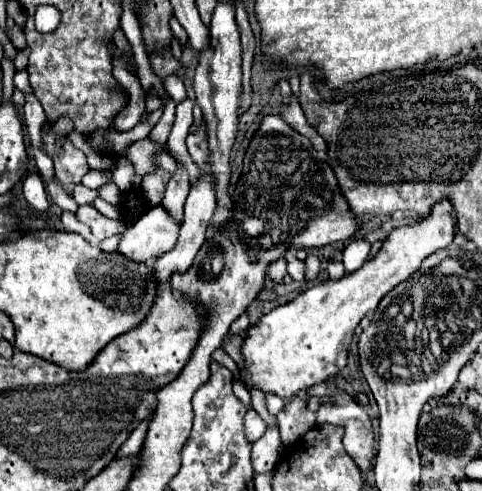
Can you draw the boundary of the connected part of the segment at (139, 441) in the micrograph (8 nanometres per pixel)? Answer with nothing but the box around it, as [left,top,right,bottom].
[115,419,149,459]

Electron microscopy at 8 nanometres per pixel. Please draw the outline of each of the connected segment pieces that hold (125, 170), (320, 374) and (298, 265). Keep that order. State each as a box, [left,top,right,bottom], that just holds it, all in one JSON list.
[[113,152,134,191],[239,201,455,399],[283,253,305,281]]

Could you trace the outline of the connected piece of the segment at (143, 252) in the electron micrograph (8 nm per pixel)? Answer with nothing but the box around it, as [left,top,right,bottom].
[117,205,179,263]

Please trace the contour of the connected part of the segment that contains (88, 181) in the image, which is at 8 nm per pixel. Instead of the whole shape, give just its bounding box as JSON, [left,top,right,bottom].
[81,171,111,189]

